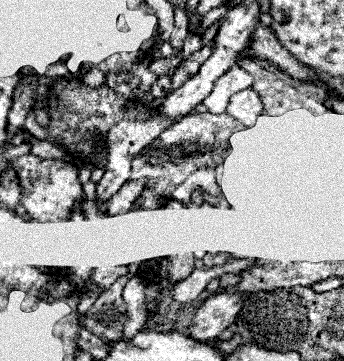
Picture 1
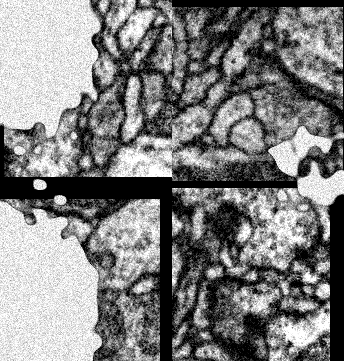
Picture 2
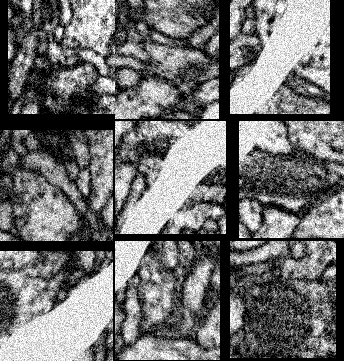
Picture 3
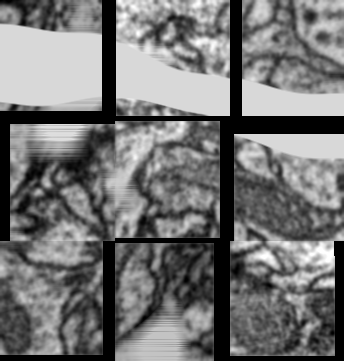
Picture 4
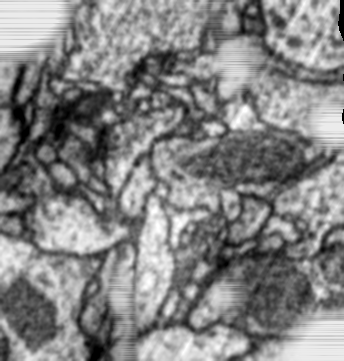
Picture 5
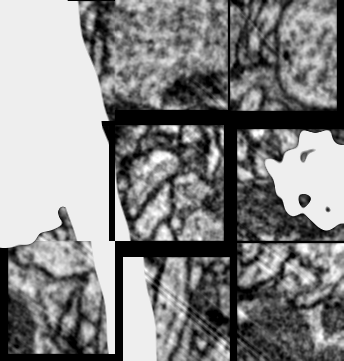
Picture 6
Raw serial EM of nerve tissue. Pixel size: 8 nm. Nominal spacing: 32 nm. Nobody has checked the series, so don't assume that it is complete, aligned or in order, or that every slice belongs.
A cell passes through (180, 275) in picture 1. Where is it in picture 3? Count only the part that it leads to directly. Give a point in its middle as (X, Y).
(185, 248)

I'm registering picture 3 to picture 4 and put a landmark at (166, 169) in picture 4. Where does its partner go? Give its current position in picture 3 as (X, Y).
(152, 141)

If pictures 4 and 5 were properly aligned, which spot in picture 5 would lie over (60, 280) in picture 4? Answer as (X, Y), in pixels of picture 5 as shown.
(74, 268)

